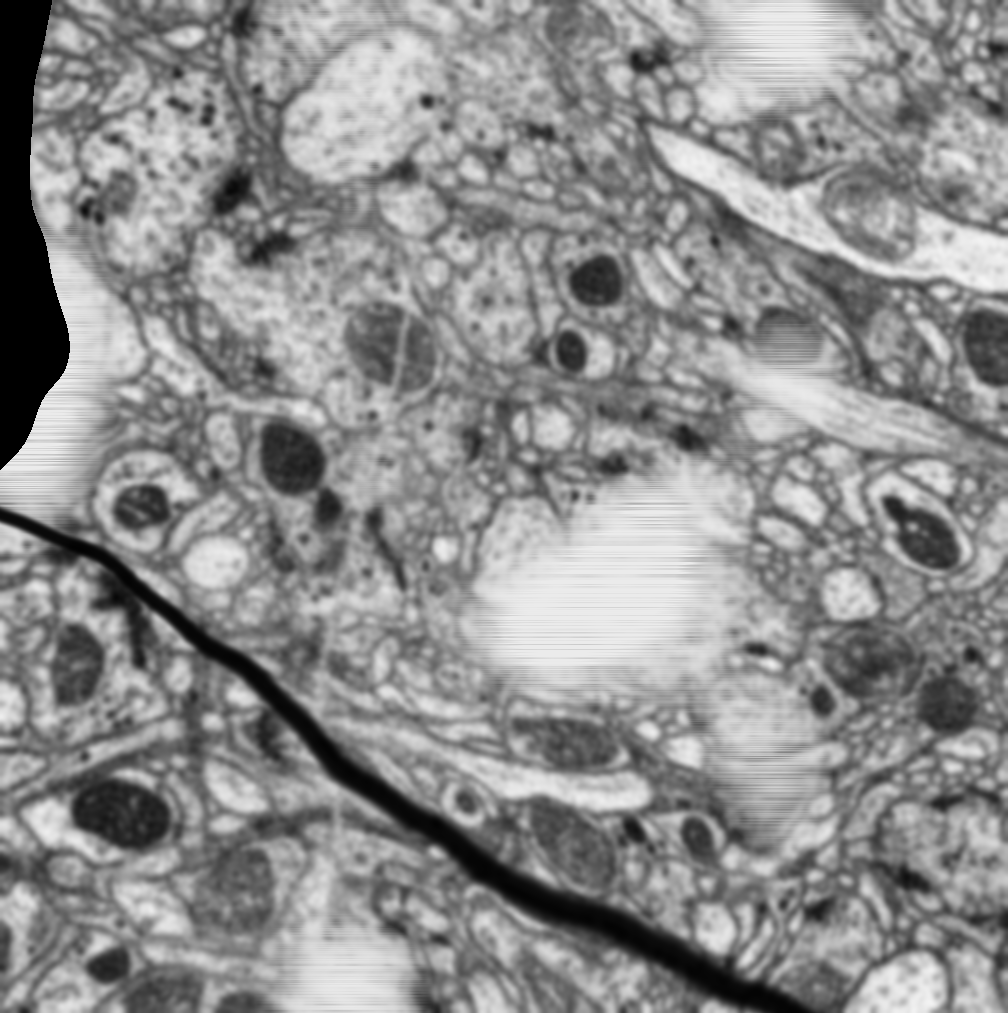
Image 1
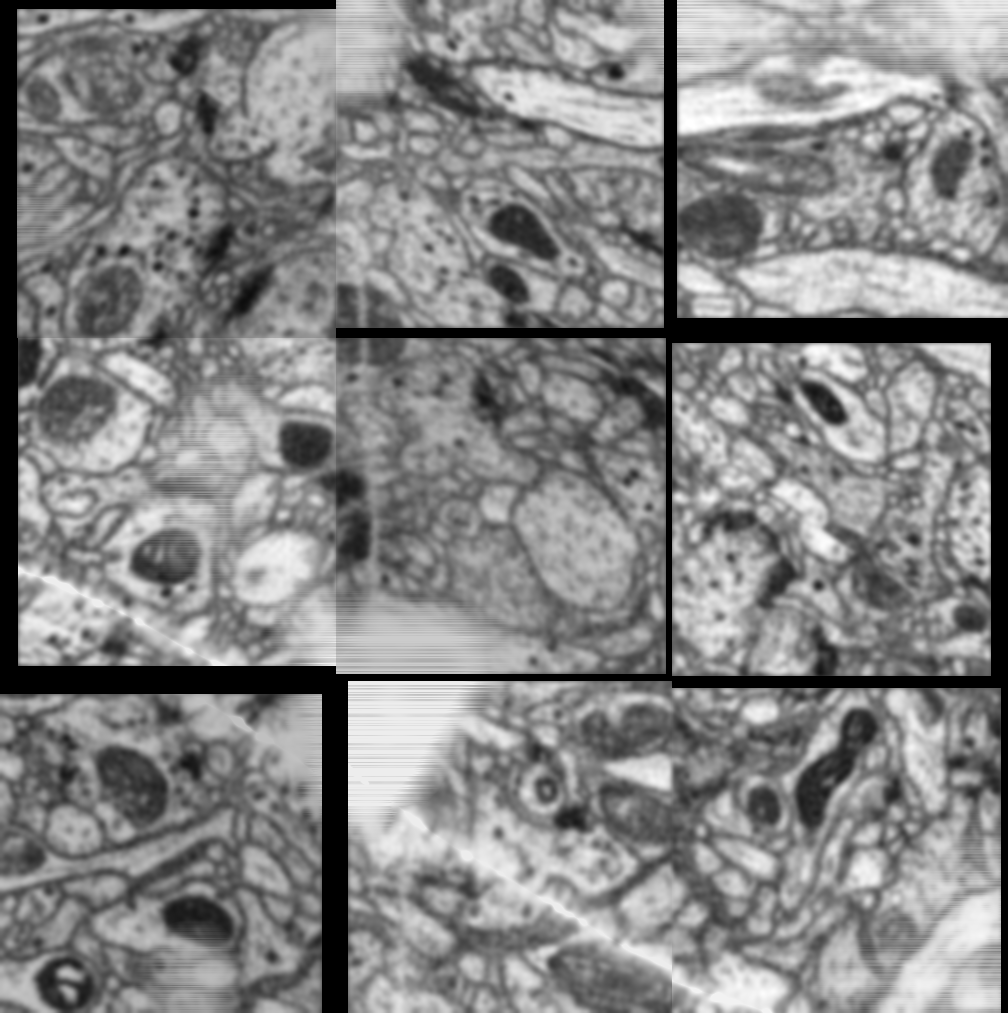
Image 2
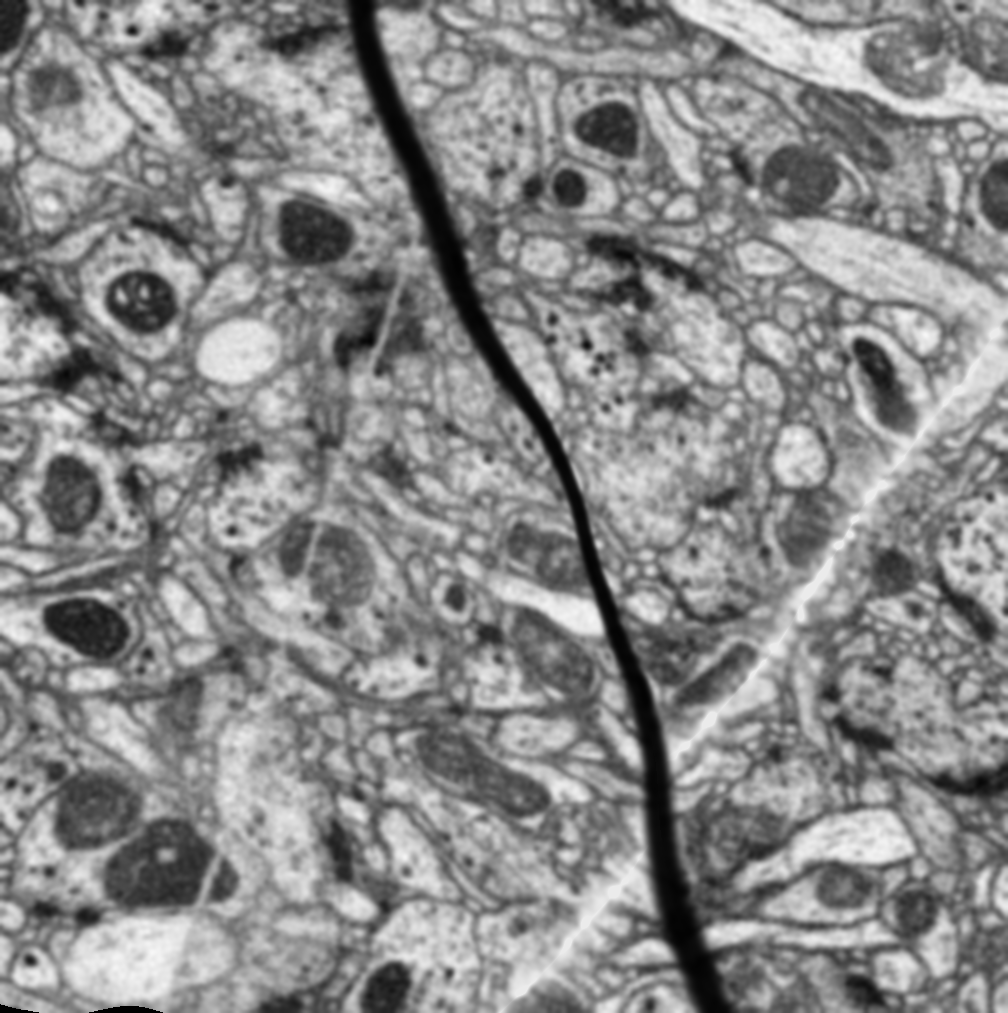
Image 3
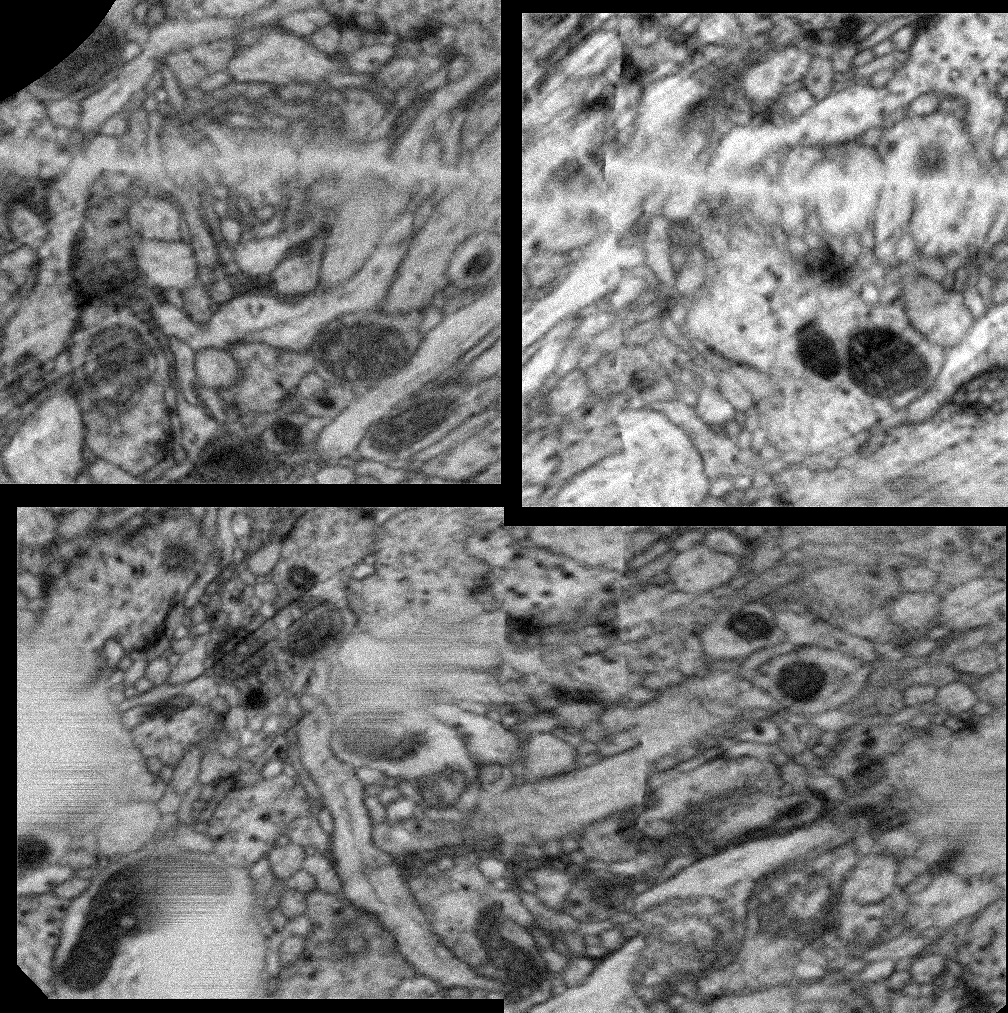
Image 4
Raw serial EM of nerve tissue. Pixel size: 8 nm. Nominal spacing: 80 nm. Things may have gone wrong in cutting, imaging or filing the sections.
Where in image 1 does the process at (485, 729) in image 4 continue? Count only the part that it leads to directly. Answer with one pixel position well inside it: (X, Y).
(842, 460)

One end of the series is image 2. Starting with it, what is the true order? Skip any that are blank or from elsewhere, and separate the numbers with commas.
2, 3, 1, 4

